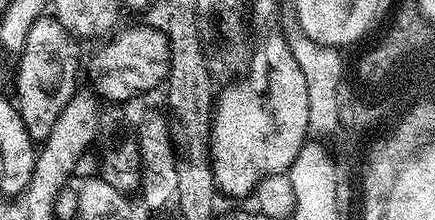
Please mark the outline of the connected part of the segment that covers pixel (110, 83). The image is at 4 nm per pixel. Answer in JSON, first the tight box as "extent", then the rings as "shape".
{"extent":[86,25,170,103],"shape":[[[136,25],[133,27],[133,29],[124,29],[121,28],[119,31],[113,32],[111,36],[107,38],[108,41],[105,43],[104,46],[101,47],[100,50],[97,51],[96,54],[93,55],[92,58],[89,59],[89,61],[86,61],[86,67],[88,63],[88,77],[90,80],[92,80],[92,85],[90,85],[91,92],[95,93],[97,98],[103,99],[105,102],[108,100],[108,103],[116,103],[112,101],[128,101],[131,102],[133,99],[140,99],[138,97],[142,96],[143,93],[148,93],[151,91],[151,89],[156,89],[165,84],[167,75],[168,75],[168,64],[170,63],[170,47],[168,46],[168,34],[164,32],[163,28],[157,27],[156,29],[152,25]]]}

